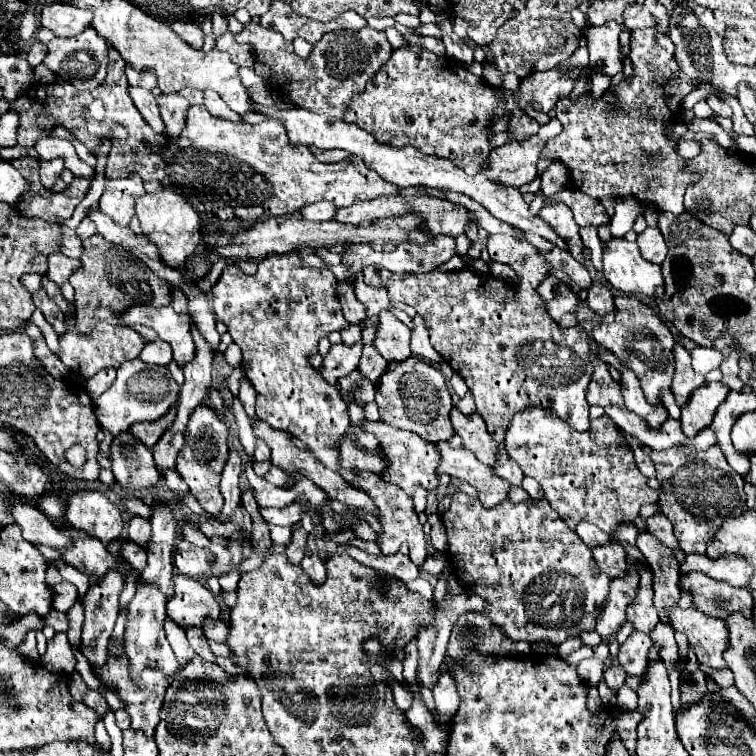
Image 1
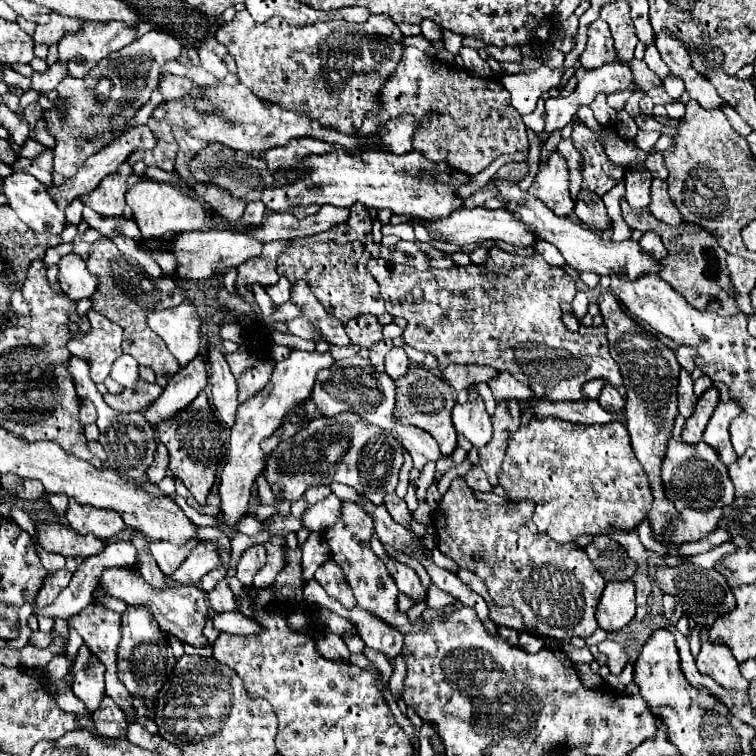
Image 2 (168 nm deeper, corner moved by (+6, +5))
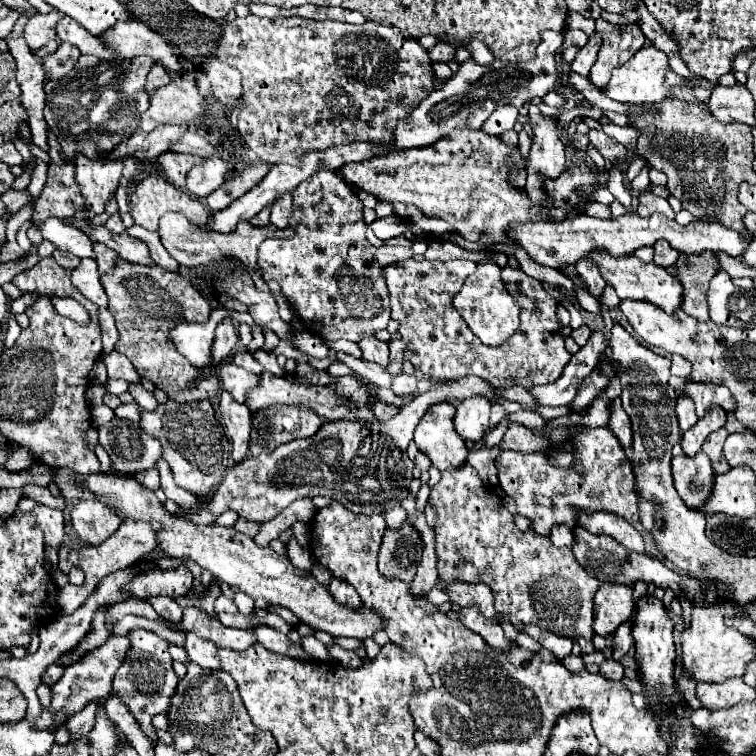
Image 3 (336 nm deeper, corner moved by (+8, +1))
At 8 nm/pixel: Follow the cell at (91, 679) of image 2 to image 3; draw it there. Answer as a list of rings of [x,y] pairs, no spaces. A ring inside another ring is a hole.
[[[91,702],[89,706],[85,706],[81,712],[73,714],[67,722],[67,728],[69,728],[69,734],[71,734],[71,742],[77,742],[79,738],[87,736],[95,724],[95,712],[97,712],[99,704],[97,702]]]

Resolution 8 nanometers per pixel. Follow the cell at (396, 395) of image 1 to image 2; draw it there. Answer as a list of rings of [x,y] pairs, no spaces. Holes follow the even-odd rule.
[[[411,366],[407,370],[407,376],[401,376],[395,380],[395,420],[401,424],[411,424],[417,426],[425,432],[429,432],[437,442],[443,452],[443,456],[449,456],[457,448],[457,438],[455,438],[455,428],[451,422],[451,410],[455,406],[455,390],[435,376],[431,370],[425,370],[421,366]]]

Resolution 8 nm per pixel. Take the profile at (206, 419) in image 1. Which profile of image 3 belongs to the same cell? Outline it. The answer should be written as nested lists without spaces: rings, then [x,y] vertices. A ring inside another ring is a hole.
[[[167,400],[153,412],[143,410],[139,424],[141,428],[145,428],[145,432],[161,442],[163,458],[171,466],[175,482],[193,494],[211,492],[225,476],[225,472],[235,464],[231,458],[231,444],[225,436],[225,428],[221,428],[221,422],[209,400],[185,404]]]

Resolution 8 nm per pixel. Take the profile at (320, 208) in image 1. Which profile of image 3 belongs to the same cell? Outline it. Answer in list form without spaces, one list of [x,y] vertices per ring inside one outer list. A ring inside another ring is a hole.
[[[285,193],[272,203],[270,208],[271,224],[280,229],[284,229],[289,226],[289,218],[291,218],[293,214],[292,201],[292,195],[290,193]]]

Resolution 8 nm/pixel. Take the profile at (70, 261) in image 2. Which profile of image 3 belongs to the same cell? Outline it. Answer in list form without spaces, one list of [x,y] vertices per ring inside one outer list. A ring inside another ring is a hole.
[[[91,258],[81,260],[81,264],[71,272],[73,284],[77,284],[77,290],[87,296],[91,302],[95,302],[99,308],[107,308],[107,294],[101,286],[101,274],[97,270],[97,262]]]

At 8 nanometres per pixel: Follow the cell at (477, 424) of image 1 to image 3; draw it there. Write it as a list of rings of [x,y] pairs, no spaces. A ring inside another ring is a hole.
[[[473,396],[457,404],[455,428],[463,440],[479,442],[489,428],[489,400],[485,396]]]

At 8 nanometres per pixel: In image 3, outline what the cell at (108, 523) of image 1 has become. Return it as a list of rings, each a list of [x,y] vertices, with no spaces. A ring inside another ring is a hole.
[[[79,500],[71,510],[71,522],[85,544],[97,546],[105,542],[123,520],[113,508],[105,508],[99,500]]]

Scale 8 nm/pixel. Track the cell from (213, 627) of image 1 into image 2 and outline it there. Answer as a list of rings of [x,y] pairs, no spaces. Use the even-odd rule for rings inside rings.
[[[237,610],[223,612],[223,614],[215,614],[213,616],[213,626],[217,630],[229,632],[229,634],[257,634],[259,632],[259,624],[253,622],[251,618],[243,616]]]

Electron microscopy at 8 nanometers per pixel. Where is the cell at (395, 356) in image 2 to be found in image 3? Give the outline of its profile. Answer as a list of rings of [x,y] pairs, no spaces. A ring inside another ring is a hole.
[[[403,372],[403,374],[395,376],[391,390],[393,390],[397,396],[411,396],[411,394],[417,392],[417,378]]]

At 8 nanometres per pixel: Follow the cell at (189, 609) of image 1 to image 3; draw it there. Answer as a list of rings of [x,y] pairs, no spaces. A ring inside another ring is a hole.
[[[187,632],[185,650],[189,654],[189,660],[199,664],[205,670],[221,670],[219,658],[217,658],[217,646],[209,640],[197,638],[193,632]]]

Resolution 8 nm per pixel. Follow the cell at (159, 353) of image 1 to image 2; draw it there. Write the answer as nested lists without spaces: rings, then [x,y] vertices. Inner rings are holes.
[[[123,354],[115,364],[113,364],[113,368],[111,368],[111,378],[113,380],[117,380],[121,386],[129,386],[129,388],[133,388],[135,386],[135,382],[137,382],[137,378],[139,378],[139,370],[137,370],[137,360],[133,358],[133,356],[129,356],[129,354]]]

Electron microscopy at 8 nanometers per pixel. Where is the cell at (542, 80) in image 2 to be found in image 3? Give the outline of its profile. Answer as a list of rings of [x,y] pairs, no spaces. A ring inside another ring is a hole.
[[[499,106],[481,126],[481,130],[489,136],[499,136],[505,130],[513,130],[513,124],[517,120],[519,110],[515,106]]]

